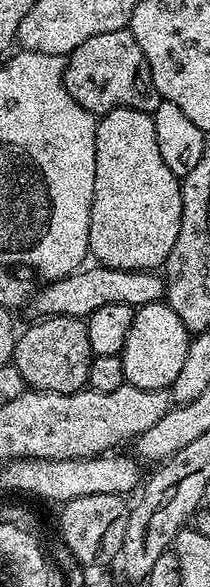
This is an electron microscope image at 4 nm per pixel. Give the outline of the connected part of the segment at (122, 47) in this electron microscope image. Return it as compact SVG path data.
M128 28L95 34L95 38L87 38L87 42L69 53L65 62L65 85L67 94L83 110L98 118L116 108L134 108L151 114L162 101L151 78L151 66L147 66L147 58L143 58L143 50L139 50L139 42L135 42Z

